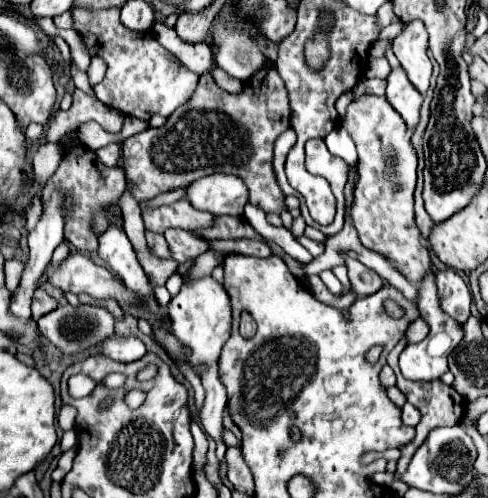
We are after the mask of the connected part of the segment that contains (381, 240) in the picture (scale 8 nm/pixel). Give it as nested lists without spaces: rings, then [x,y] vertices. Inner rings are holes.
[[[365,94],[349,104],[341,126],[349,132],[359,152],[351,218],[361,244],[395,260],[397,270],[409,282],[421,282],[431,272],[433,264],[429,250],[419,242],[419,228],[413,216],[417,152],[411,144],[403,118],[391,108],[385,96]]]

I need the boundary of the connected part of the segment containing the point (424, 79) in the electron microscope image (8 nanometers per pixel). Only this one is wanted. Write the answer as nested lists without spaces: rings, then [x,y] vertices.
[[[411,20],[405,24],[403,32],[393,40],[393,52],[415,88],[425,94],[431,78],[431,60],[427,56],[427,30],[421,20]]]

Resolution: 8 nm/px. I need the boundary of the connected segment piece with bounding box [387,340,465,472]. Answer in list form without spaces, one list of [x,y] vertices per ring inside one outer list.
[[[401,340],[401,342],[393,348],[393,352],[389,354],[387,364],[389,364],[389,366],[395,370],[395,374],[397,374],[397,388],[407,396],[407,402],[411,402],[411,404],[421,412],[421,422],[415,426],[417,434],[415,434],[415,438],[411,440],[411,444],[405,444],[405,446],[401,448],[401,460],[397,462],[397,472],[401,472],[403,468],[409,466],[413,454],[415,454],[417,448],[425,442],[427,434],[429,434],[433,428],[439,428],[439,426],[455,426],[455,424],[461,420],[463,412],[465,412],[465,398],[463,398],[461,394],[457,394],[451,386],[445,386],[441,380],[413,382],[413,380],[407,380],[407,378],[401,374],[401,370],[399,370],[399,362],[397,362],[397,360],[399,360],[399,354],[401,354],[401,350],[403,350],[405,346],[407,346],[407,344],[403,344],[403,340]]]

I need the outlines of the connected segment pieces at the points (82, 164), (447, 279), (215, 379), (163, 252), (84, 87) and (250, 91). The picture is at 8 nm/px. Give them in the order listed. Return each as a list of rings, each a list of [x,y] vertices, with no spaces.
[[[86,148],[81,158],[69,158],[65,156],[57,168],[57,172],[51,176],[51,180],[47,182],[45,190],[43,190],[43,200],[47,200],[47,196],[51,194],[51,188],[63,188],[65,192],[73,194],[73,216],[71,220],[67,220],[65,210],[63,210],[63,218],[65,218],[65,240],[69,240],[77,250],[85,250],[85,252],[97,252],[99,248],[99,234],[93,228],[93,218],[99,212],[105,212],[109,208],[109,204],[115,204],[119,200],[119,196],[123,194],[127,182],[125,182],[125,172],[119,168],[107,168],[105,164],[101,164],[97,160],[97,156]]]
[[[447,268],[435,274],[435,286],[437,286],[437,296],[439,296],[439,306],[445,314],[449,314],[457,324],[465,324],[469,314],[469,304],[471,304],[471,292],[463,278]]]
[[[205,276],[189,284],[183,284],[181,292],[175,298],[171,298],[167,310],[171,318],[171,334],[181,342],[181,346],[187,348],[187,360],[193,366],[201,366],[199,378],[207,392],[205,404],[201,410],[203,428],[213,440],[223,440],[221,430],[223,430],[223,410],[227,406],[227,392],[219,380],[219,356],[225,342],[231,336],[229,296],[221,284],[217,284],[211,276]]]
[[[145,232],[147,238],[147,248],[151,254],[159,256],[159,258],[171,258],[171,250],[163,238],[163,234],[153,234],[153,232]]]
[[[72,60],[70,61],[70,72],[72,80],[77,88],[81,89],[82,91],[85,91],[88,94],[94,95],[94,91],[90,86],[87,73],[82,72],[78,68],[76,68]]]
[[[267,62],[267,68],[263,68],[259,76],[253,76],[249,82],[245,82],[241,94],[229,94],[221,90],[211,78],[211,74],[203,74],[199,78],[197,90],[187,100],[187,104],[179,106],[161,128],[147,128],[123,142],[125,172],[127,172],[127,182],[133,184],[131,190],[133,196],[139,202],[151,200],[163,192],[185,188],[201,176],[223,172],[223,174],[235,174],[247,184],[251,194],[249,198],[251,204],[263,208],[265,212],[281,214],[285,210],[285,200],[273,172],[273,144],[279,138],[279,134],[289,128],[289,116],[291,116],[289,112],[291,110],[287,102],[287,92],[283,88],[283,80],[275,72],[273,62]]]

